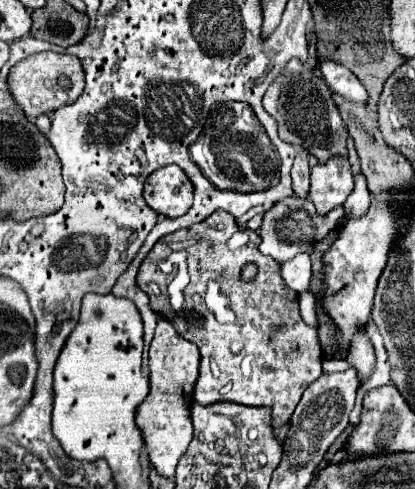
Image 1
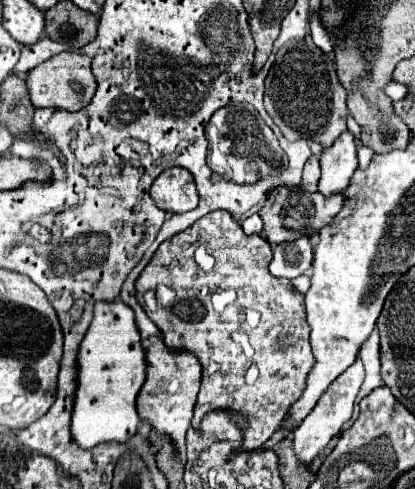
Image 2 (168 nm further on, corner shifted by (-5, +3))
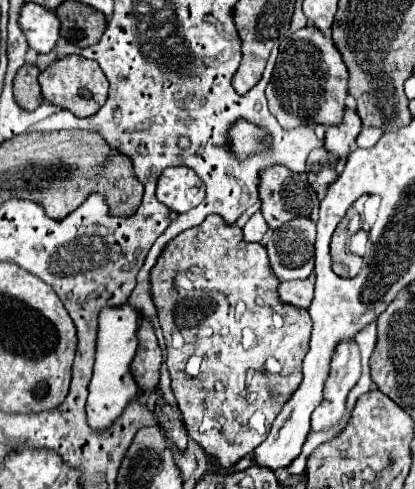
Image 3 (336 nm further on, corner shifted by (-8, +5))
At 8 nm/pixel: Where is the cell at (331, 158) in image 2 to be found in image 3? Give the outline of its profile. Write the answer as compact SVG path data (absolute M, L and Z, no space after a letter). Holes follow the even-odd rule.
M346 107L342 123L340 125L332 125L332 127L326 129L324 147L330 153L334 153L336 157L348 157L358 133L360 133L360 129L362 129L360 117L356 115L356 111Z

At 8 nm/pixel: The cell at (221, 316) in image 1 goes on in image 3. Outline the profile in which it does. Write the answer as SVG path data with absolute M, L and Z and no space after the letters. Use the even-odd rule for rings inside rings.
M208 215L200 227L180 233L166 247L162 259L164 261L152 269L152 299L166 339L166 367L182 423L188 437L194 439L210 459L222 469L230 469L268 437L272 421L300 385L302 359L308 353L312 321L308 311L288 307L286 303L282 305L280 299L276 299L278 279L270 269L266 247L246 243L242 229L226 225L220 215ZM178 275L188 275L192 289L178 289L174 285ZM174 333L180 333L182 345L174 345ZM216 381L224 385L222 393L214 389Z

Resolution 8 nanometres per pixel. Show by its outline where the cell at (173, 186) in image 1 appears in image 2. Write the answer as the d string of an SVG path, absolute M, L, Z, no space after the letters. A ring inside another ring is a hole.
M171 167L163 171L153 181L149 193L157 207L167 213L187 213L199 203L193 175L183 167Z

